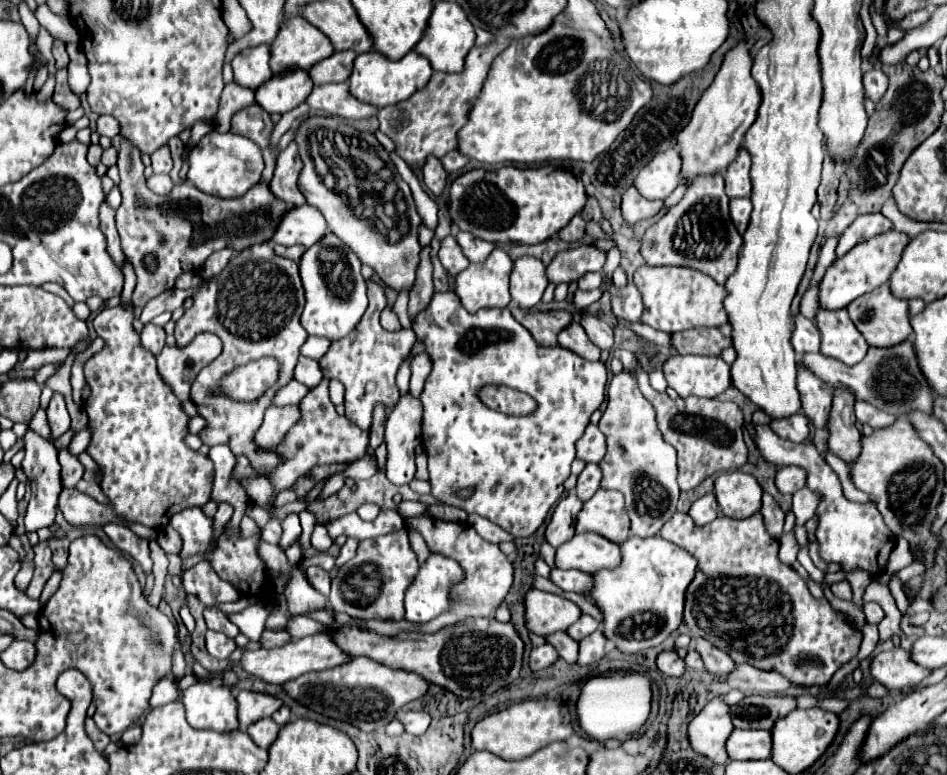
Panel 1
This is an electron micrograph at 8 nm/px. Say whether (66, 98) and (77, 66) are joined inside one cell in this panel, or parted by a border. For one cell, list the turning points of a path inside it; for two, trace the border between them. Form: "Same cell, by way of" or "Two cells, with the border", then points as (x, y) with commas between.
Two cells, with the border (66, 68), (68, 74), (69, 87), (70, 89), (72, 89), (73, 93), (76, 93), (80, 97)

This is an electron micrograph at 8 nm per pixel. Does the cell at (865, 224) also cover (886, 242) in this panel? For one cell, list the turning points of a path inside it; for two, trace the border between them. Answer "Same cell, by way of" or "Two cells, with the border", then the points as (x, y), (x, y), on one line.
Two cells, with the border (837, 258), (843, 257), (858, 243), (876, 237), (880, 233), (887, 233), (893, 228)

